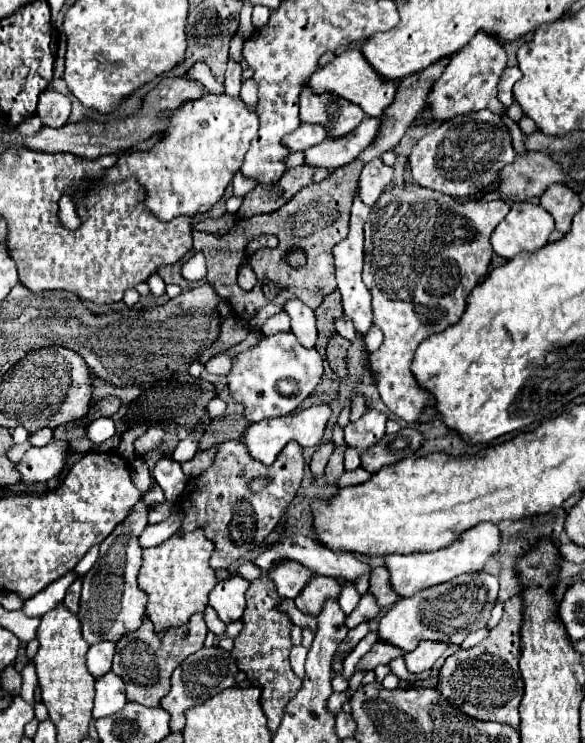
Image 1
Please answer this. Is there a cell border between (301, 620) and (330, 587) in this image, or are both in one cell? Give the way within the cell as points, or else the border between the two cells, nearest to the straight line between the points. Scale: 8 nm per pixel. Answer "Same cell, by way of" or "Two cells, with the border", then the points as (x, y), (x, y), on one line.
Two cells, with the border (294, 599), (294, 604), (296, 605), (296, 608), (300, 610), (300, 612), (303, 612), (304, 614), (310, 616), (317, 617)

